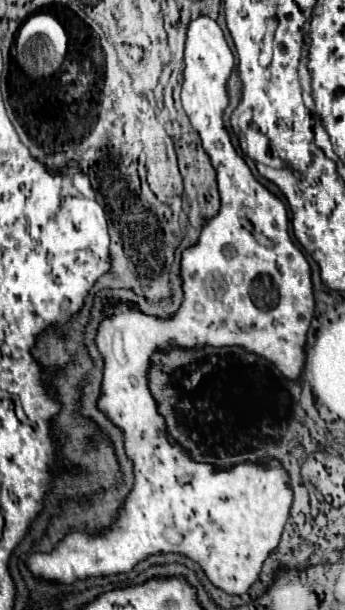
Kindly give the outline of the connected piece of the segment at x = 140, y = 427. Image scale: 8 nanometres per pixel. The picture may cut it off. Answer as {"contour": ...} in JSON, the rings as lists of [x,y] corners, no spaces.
{"contour":[[[200,16],[190,22],[186,38],[186,56],[184,56],[184,84],[182,84],[182,104],[202,138],[202,146],[212,160],[212,166],[218,174],[218,190],[222,198],[222,208],[218,216],[204,224],[198,244],[182,252],[182,278],[184,278],[184,302],[178,314],[170,320],[158,320],[144,316],[136,306],[120,304],[114,310],[108,310],[112,318],[104,320],[98,332],[98,346],[106,362],[104,380],[102,380],[102,398],[100,408],[112,418],[114,424],[122,426],[126,434],[126,450],[134,460],[136,486],[126,502],[124,512],[120,514],[114,530],[104,536],[88,536],[74,532],[60,544],[52,554],[34,554],[28,560],[30,570],[36,576],[48,580],[74,582],[86,576],[108,576],[118,572],[130,572],[136,562],[144,560],[156,552],[182,552],[196,560],[206,576],[228,594],[244,594],[260,574],[262,562],[278,546],[284,524],[292,506],[292,488],[290,474],[284,464],[276,458],[268,462],[240,462],[230,468],[220,468],[212,462],[196,462],[188,450],[180,444],[168,440],[166,418],[158,410],[158,402],[150,392],[150,366],[154,354],[170,354],[176,348],[182,350],[202,350],[206,346],[226,348],[242,346],[254,356],[270,360],[286,380],[298,380],[306,364],[306,344],[308,328],[314,314],[314,290],[312,290],[312,270],[300,248],[294,246],[288,234],[286,206],[270,190],[266,190],[250,172],[244,158],[232,146],[230,134],[224,126],[224,110],[230,102],[228,78],[234,68],[234,56],[224,40],[220,26],[208,18]]]}

